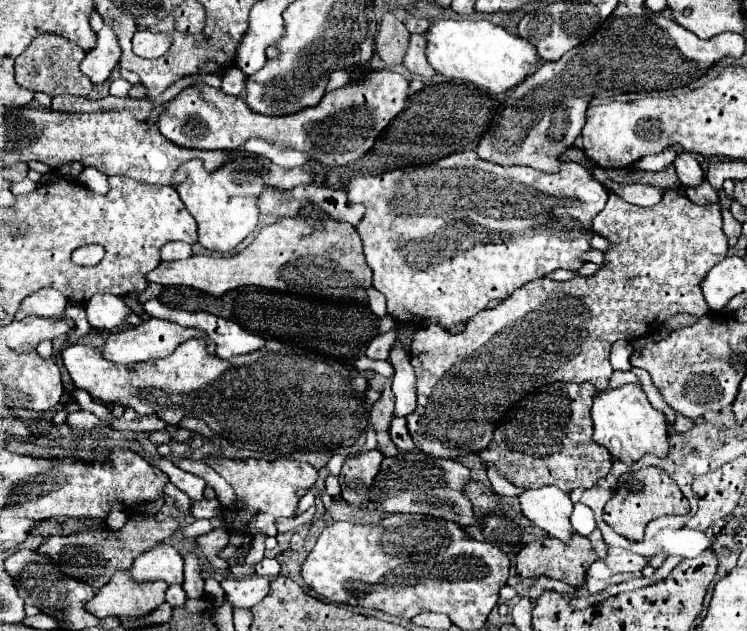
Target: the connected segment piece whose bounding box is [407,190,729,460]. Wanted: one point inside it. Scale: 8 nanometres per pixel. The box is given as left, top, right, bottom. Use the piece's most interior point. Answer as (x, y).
(548, 331)

